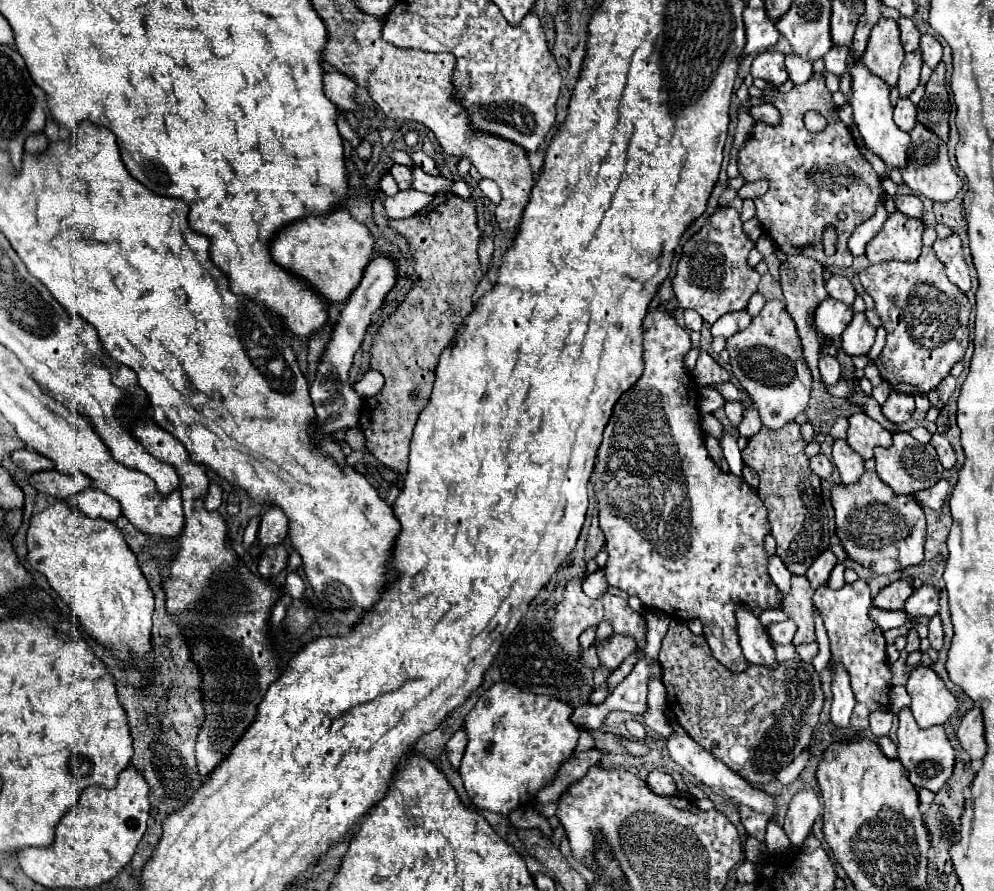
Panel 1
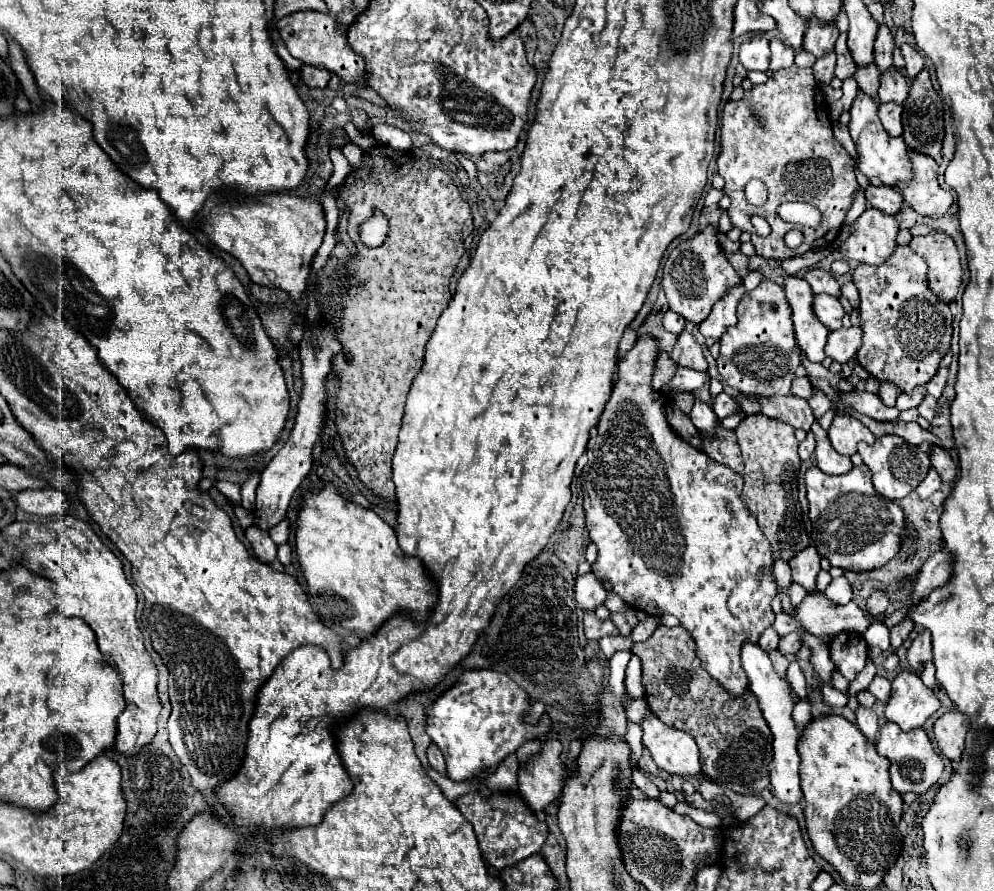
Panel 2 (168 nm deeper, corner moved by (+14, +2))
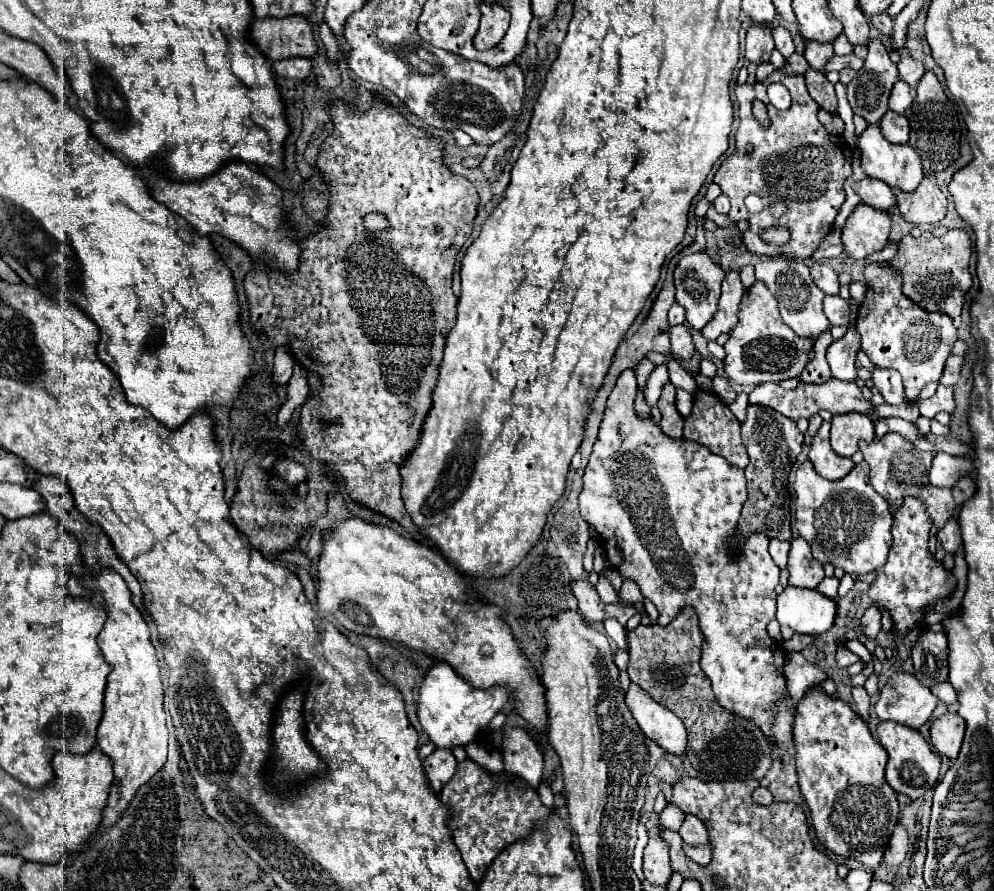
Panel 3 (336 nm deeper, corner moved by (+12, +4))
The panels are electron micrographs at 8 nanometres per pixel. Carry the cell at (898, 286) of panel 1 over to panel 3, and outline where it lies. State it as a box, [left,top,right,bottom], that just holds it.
[856,263,958,403]

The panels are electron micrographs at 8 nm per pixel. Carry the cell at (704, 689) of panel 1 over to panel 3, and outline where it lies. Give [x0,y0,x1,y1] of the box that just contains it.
[626,607,772,781]

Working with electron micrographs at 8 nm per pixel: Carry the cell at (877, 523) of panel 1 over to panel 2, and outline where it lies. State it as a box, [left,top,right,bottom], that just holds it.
[806,465,906,571]

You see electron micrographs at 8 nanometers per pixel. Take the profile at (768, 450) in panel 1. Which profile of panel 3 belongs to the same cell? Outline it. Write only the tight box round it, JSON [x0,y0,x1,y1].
[730,405,802,545]

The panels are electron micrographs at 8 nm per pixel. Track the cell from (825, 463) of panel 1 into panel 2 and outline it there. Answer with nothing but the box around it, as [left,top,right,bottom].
[800,433,814,461]

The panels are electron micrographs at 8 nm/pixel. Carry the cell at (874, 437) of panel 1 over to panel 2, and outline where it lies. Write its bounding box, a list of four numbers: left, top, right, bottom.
[828,415,874,457]

